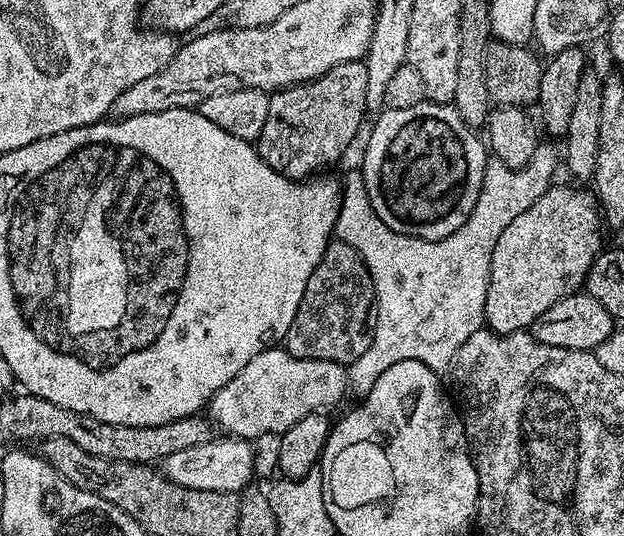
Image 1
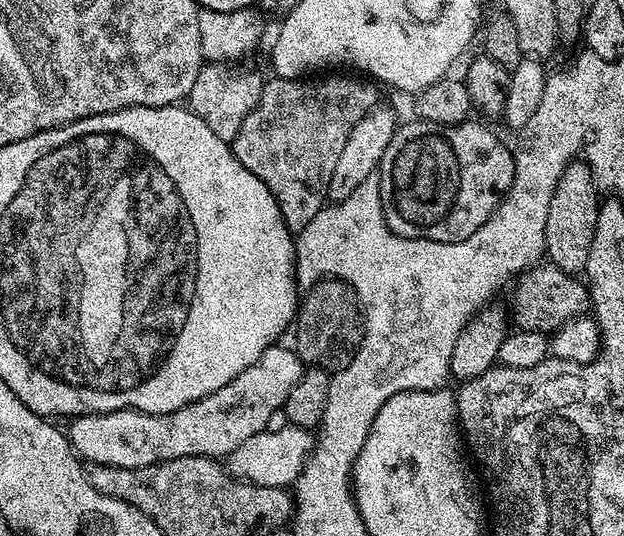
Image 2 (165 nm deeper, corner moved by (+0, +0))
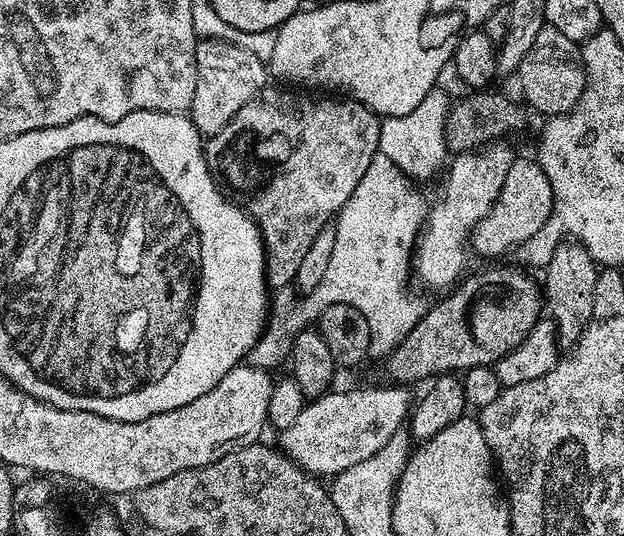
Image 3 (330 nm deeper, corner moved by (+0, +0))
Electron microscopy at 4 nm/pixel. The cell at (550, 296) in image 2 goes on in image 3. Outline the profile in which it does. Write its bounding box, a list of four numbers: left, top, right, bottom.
[385,266,544,384]

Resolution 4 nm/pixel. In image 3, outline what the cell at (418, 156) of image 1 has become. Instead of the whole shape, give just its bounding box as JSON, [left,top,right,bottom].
[470,158,552,256]

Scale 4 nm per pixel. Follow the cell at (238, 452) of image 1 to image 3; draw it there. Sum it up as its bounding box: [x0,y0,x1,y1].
[278,386,410,478]

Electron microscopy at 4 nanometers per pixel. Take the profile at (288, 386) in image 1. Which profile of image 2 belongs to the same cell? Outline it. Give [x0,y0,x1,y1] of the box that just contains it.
[66,347,305,468]

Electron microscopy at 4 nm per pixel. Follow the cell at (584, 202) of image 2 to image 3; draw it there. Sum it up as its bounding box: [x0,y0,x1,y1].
[542,242,598,350]

